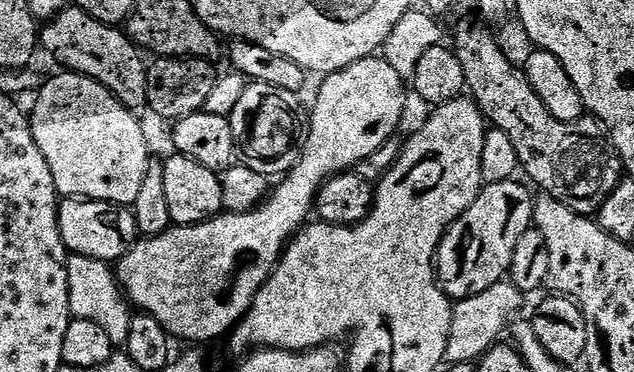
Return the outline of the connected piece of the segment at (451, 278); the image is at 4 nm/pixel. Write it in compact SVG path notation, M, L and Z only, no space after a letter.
M518 182L485 184L471 207L444 234L437 249L437 280L449 300L481 294L509 274L518 239L535 222L535 194L525 182Z

